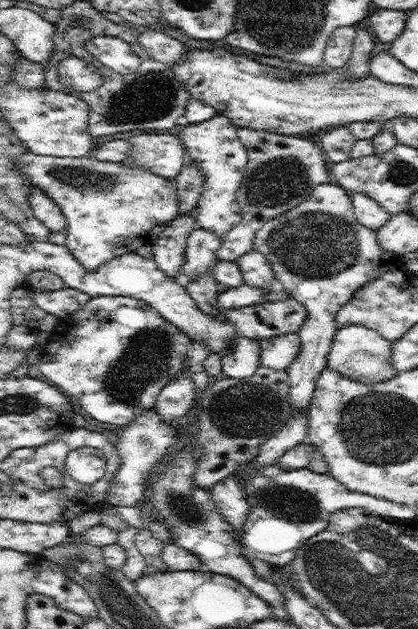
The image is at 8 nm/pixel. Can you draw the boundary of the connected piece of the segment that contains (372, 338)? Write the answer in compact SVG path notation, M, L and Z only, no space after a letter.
M345 325L340 328L332 348L330 367L347 378L356 379L357 382L373 385L385 382L398 375L393 366L392 341L386 339L379 331L366 326Z

